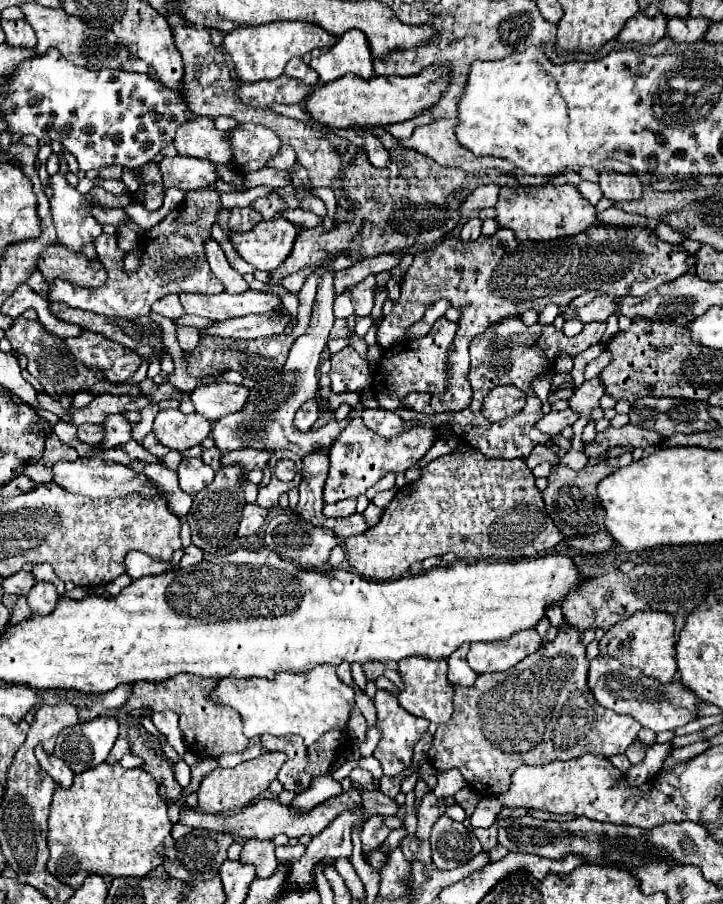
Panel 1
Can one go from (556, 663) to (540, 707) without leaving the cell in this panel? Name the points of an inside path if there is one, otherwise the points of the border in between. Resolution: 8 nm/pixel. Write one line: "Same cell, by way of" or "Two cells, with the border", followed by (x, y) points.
Same cell, by way of (549, 685)

